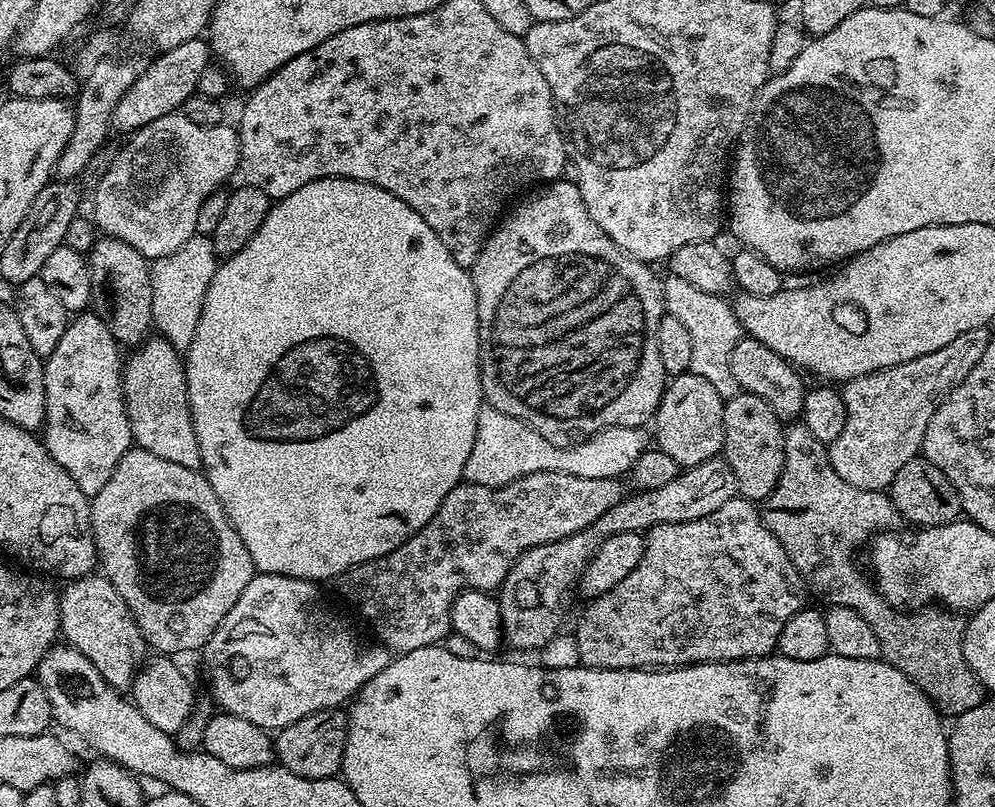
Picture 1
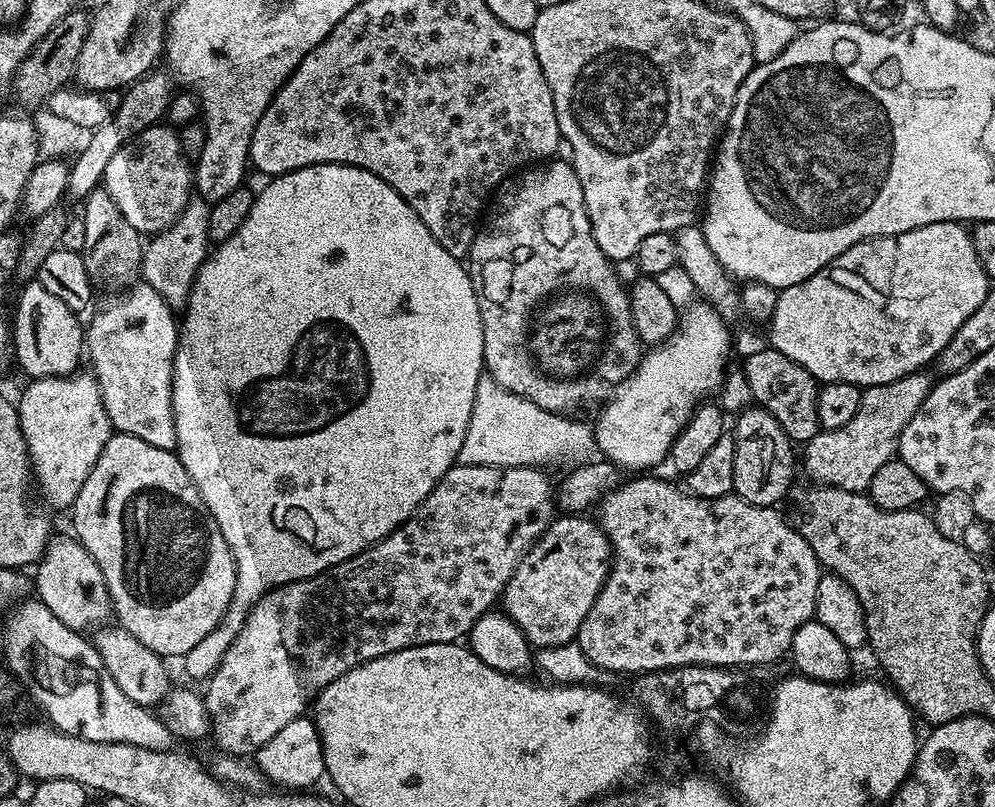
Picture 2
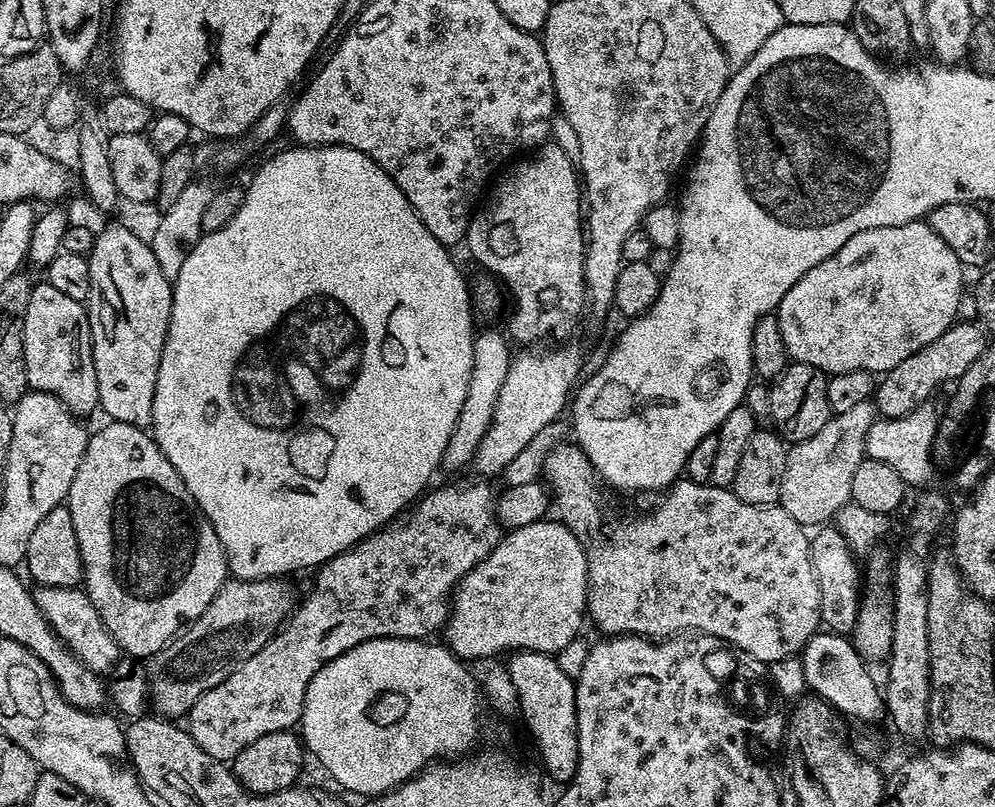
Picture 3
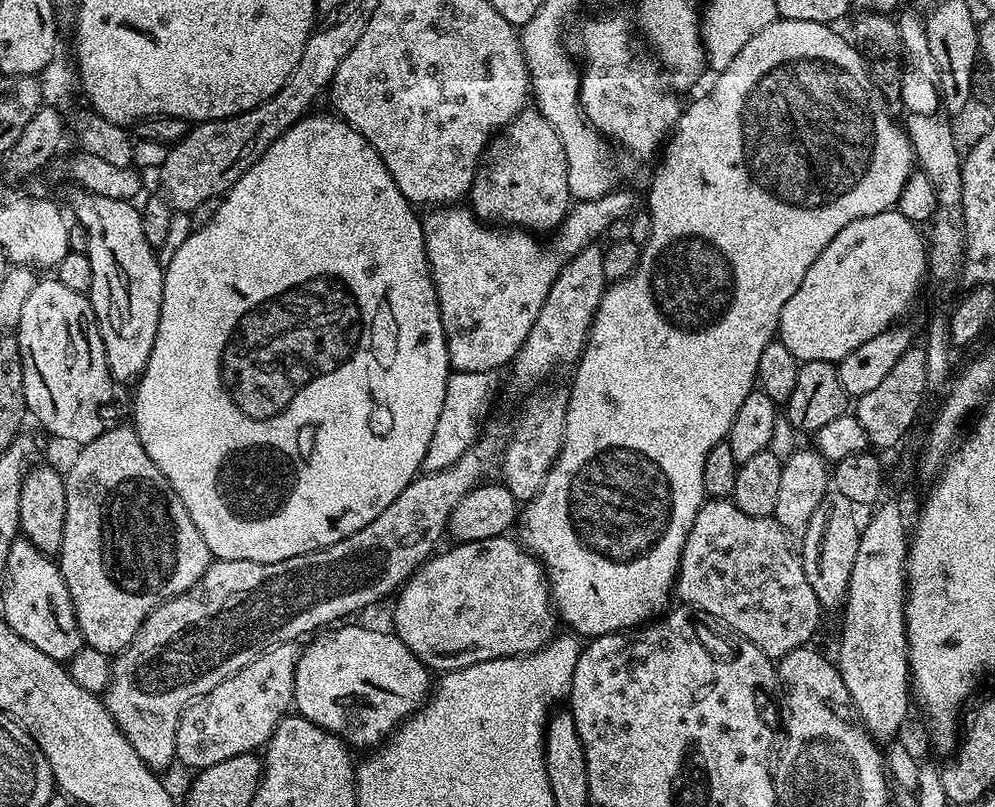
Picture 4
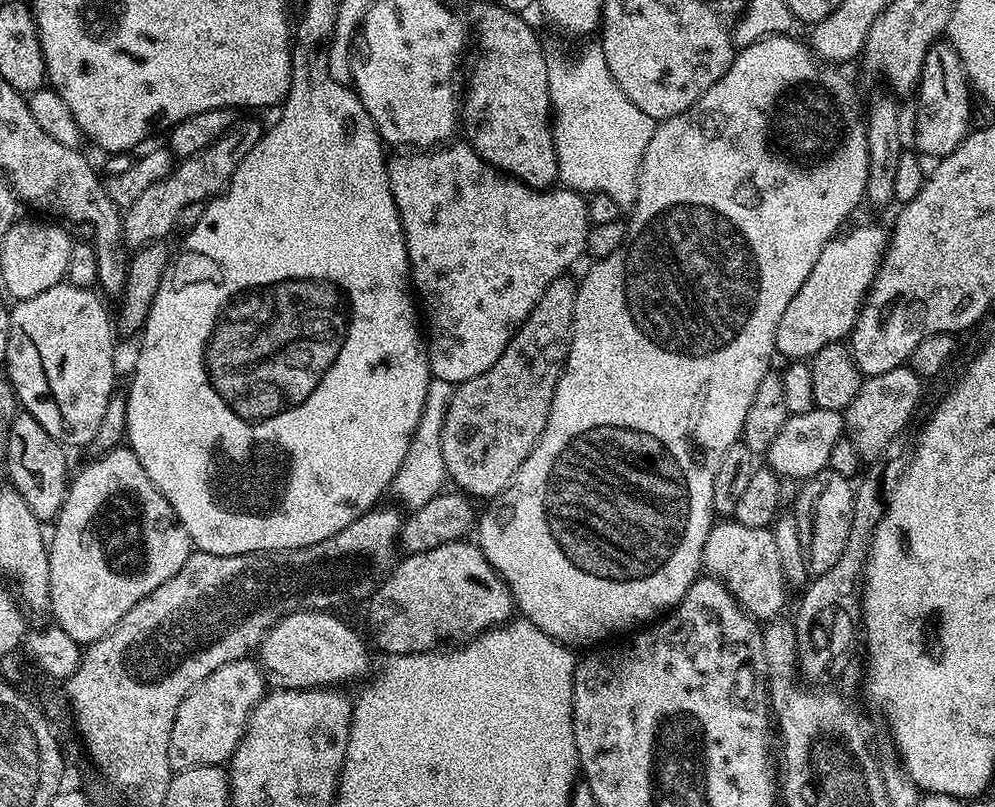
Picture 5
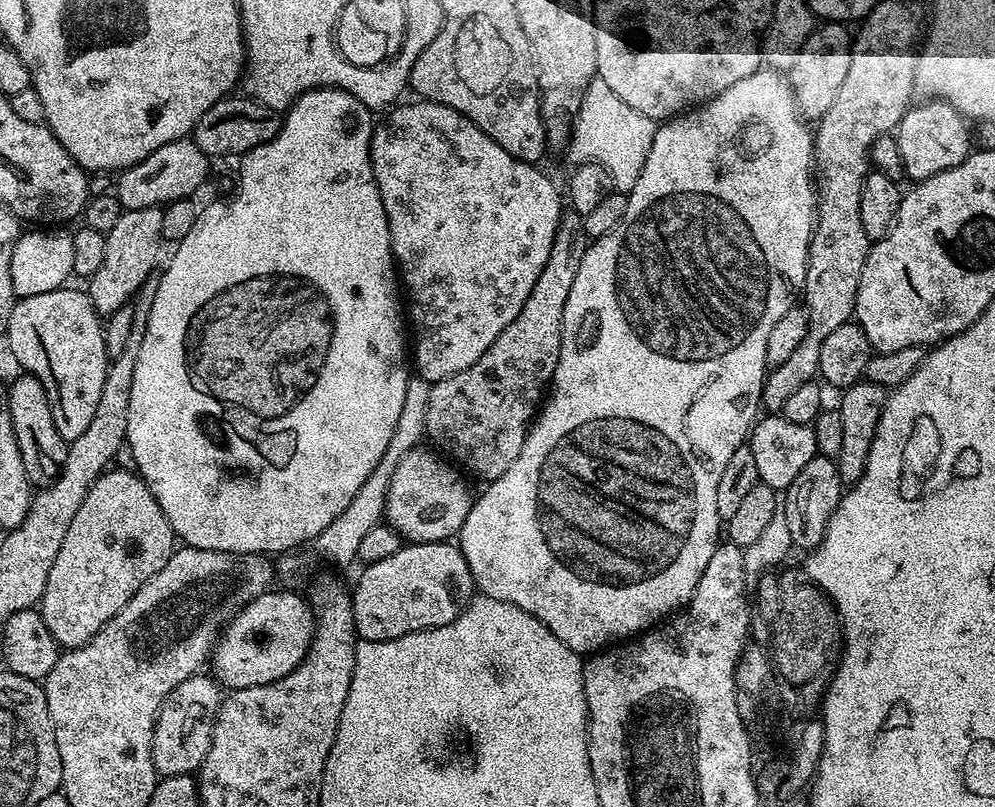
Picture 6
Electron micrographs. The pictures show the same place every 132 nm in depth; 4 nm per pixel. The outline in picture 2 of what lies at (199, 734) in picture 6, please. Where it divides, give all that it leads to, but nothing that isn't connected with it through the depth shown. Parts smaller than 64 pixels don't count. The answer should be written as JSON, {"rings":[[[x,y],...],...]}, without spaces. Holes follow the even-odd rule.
{"rings":[[[457,462],[440,479],[438,486],[434,486],[434,490],[430,490],[427,498],[417,506],[415,514],[406,522],[402,522],[402,526],[395,528],[389,536],[382,538],[362,554],[322,574],[293,584],[284,584],[281,588],[274,588],[267,592],[258,603],[249,608],[242,630],[238,630],[238,638],[234,638],[230,650],[226,650],[218,670],[213,676],[207,677],[208,689],[203,689],[202,695],[208,711],[211,739],[216,739],[224,747],[221,749],[225,753],[241,758],[247,757],[249,754],[256,753],[266,742],[270,742],[270,738],[274,738],[274,734],[278,734],[282,726],[294,722],[294,718],[305,715],[309,711],[310,702],[315,701],[320,691],[330,682],[334,682],[334,678],[342,678],[342,674],[346,674],[354,666],[362,662],[370,662],[374,658],[382,658],[382,654],[390,654],[414,646],[454,644],[463,641],[468,631],[474,626],[474,622],[478,622],[478,618],[482,618],[482,614],[495,605],[492,604],[495,600],[497,603],[503,597],[504,588],[510,582],[518,562],[532,549],[534,542],[548,529],[557,515],[554,484],[548,481],[548,476],[544,472],[547,471],[536,466],[495,468],[494,466],[470,466]]]}

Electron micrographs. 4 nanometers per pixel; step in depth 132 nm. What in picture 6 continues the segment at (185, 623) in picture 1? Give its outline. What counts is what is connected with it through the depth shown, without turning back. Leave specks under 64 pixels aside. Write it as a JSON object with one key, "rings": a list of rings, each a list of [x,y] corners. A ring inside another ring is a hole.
{"rings":[[[113,467],[103,472],[90,486],[82,506],[78,506],[78,514],[74,514],[74,522],[70,522],[70,530],[66,530],[66,538],[62,538],[62,546],[54,558],[54,566],[50,566],[50,578],[46,578],[46,590],[38,605],[40,616],[46,622],[46,630],[54,634],[56,643],[61,649],[80,648],[98,630],[102,630],[115,618],[118,610],[134,598],[134,594],[147,580],[154,578],[174,551],[174,533],[166,514],[162,514],[162,506],[150,494],[146,482],[135,471],[123,472]]]}

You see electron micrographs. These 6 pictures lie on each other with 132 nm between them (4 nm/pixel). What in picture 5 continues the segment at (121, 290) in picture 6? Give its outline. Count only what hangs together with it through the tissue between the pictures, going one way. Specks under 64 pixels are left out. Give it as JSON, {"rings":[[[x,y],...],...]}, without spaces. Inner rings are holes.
{"rings":[[[237,119],[228,131],[221,134],[210,146],[193,156],[185,156],[173,167],[172,173],[142,190],[138,198],[128,208],[123,209],[124,243],[129,249],[137,250],[145,244],[163,241],[174,232],[178,213],[190,202],[207,202],[223,193],[232,183],[232,175],[238,170],[242,158],[254,150],[260,141],[262,127],[256,120]]]}

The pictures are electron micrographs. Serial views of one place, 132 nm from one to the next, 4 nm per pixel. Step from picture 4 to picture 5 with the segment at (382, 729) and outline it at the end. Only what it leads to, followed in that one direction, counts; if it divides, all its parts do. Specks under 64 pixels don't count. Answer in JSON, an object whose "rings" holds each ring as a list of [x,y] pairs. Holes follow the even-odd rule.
{"rings":[[[301,610],[283,616],[264,635],[258,649],[258,663],[267,683],[281,688],[327,688],[343,685],[343,680],[356,680],[359,676],[369,675],[368,648],[363,638],[354,629],[348,628],[346,621],[339,620],[328,610]]]}

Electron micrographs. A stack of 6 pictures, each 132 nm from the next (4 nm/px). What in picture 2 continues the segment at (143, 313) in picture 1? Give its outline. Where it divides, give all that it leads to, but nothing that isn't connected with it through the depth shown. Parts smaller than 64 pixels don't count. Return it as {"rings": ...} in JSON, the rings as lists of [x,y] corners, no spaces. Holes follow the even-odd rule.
{"rings":[[[103,186],[96,188],[82,202],[82,219],[86,226],[86,246],[82,253],[86,262],[86,274],[90,274],[93,285],[100,284],[104,290],[124,290],[137,283],[140,276],[140,263],[144,257],[145,241],[142,233],[134,230],[126,218],[122,218],[122,210],[110,198]]]}

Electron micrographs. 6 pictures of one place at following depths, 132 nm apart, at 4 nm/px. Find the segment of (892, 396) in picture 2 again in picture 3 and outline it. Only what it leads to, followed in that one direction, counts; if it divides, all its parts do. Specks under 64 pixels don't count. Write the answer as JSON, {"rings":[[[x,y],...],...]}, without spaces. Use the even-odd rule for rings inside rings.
{"rings":[[[872,400],[861,402],[859,406],[854,406],[851,410],[833,414],[826,422],[826,426],[822,426],[822,430],[814,434],[814,438],[806,438],[788,448],[786,471],[782,473],[782,490],[778,503],[786,510],[786,514],[790,514],[790,518],[794,518],[794,522],[805,526],[827,525],[838,510],[842,510],[850,503],[852,498],[850,482],[854,480],[855,471],[866,458],[864,455],[866,430],[870,430],[870,426],[877,418],[875,403]]]}

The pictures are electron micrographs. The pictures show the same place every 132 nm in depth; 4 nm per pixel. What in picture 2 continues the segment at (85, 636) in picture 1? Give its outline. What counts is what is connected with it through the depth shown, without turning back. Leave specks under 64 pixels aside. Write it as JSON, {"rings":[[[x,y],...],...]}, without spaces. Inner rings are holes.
{"rings":[[[56,534],[48,541],[43,558],[34,568],[34,592],[46,606],[46,610],[66,622],[70,630],[87,633],[107,625],[113,619],[112,599],[106,590],[106,578],[102,578],[102,570],[98,570],[98,562],[90,558],[75,535],[67,535]]]}

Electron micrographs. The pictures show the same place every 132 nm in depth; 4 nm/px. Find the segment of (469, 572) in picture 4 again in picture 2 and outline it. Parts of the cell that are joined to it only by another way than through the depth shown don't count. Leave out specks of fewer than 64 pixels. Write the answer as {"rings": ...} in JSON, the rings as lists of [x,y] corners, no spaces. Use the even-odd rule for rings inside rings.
{"rings":[[[584,514],[557,515],[548,529],[534,542],[532,549],[520,559],[510,582],[504,588],[503,611],[522,630],[533,649],[562,646],[575,641],[586,614],[590,614],[590,606],[594,606],[606,582],[608,571],[612,568],[612,544],[608,541],[608,535],[595,519],[587,518]]]}

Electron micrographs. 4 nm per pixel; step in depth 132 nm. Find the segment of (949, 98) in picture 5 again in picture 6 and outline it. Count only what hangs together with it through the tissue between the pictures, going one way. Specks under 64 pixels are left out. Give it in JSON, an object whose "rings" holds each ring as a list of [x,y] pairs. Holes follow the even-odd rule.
{"rings":[[[943,102],[924,103],[928,104],[913,103],[894,133],[898,152],[902,154],[904,176],[912,179],[912,182],[925,180],[934,174],[942,174],[942,170],[958,166],[974,148],[968,137],[969,121],[960,115],[958,109]]]}

